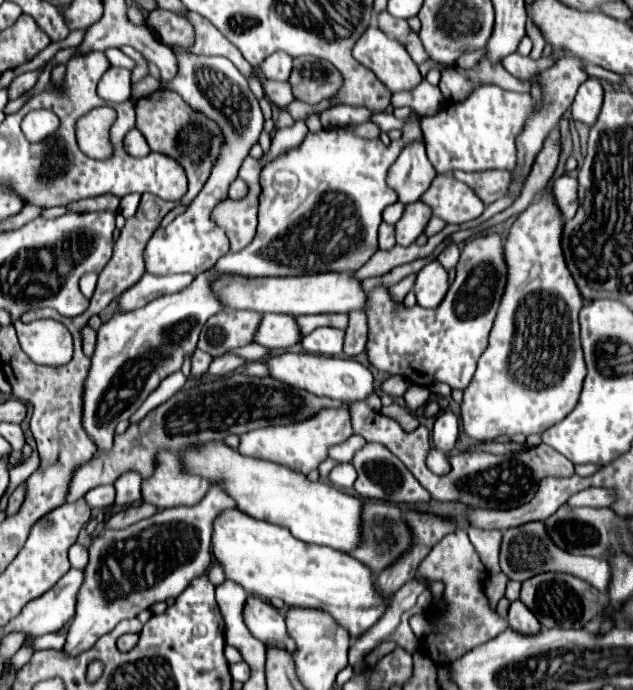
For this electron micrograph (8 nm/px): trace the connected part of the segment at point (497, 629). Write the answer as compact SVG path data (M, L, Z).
M455 530L449 536L445 536L443 542L435 544L429 556L419 564L419 574L445 582L443 596L447 600L447 610L443 614L429 616L431 622L439 624L439 634L431 634L421 640L423 654L429 656L435 664L451 664L475 646L489 642L509 626L507 620L499 618L499 614L489 608L487 596L483 592L487 570L481 564L465 530Z

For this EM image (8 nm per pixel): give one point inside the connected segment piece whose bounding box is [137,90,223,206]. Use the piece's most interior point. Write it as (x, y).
(166, 121)

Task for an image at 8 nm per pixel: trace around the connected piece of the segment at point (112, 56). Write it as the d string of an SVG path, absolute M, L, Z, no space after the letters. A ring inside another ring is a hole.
M107 48L105 56L111 66L119 66L119 68L127 68L127 70L131 70L135 66L135 62L129 56L125 56L119 48Z

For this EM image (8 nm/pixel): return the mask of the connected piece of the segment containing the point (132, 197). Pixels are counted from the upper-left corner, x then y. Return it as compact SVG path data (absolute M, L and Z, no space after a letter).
M127 194L121 198L121 206L119 206L119 212L129 218L133 216L133 212L137 212L139 208L139 200L141 200L141 194Z

